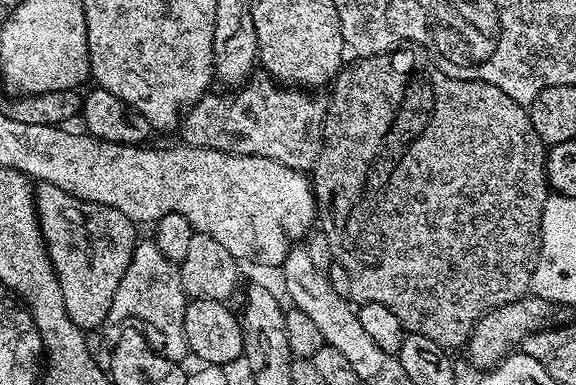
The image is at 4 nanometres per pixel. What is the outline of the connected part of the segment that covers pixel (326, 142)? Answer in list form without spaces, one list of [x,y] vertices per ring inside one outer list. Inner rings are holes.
[[[402,45],[384,55],[367,55],[353,62],[357,63],[342,66],[331,84],[333,92],[327,95],[319,157],[311,172],[320,234],[329,242],[332,258],[347,271],[350,296],[358,304],[387,305],[408,334],[428,337],[435,345],[446,349],[464,348],[473,327],[491,309],[530,294],[533,270],[541,252],[543,205],[551,194],[549,180],[545,177],[547,145],[539,133],[535,133],[528,110],[507,97],[503,89],[495,89],[495,85],[481,83],[478,79],[452,79],[434,65],[427,51],[416,45]]]

